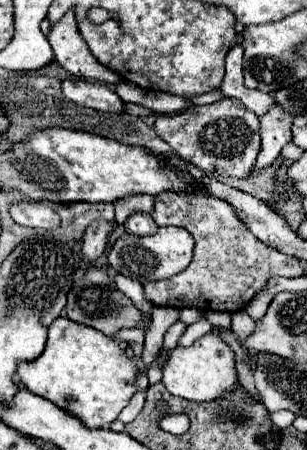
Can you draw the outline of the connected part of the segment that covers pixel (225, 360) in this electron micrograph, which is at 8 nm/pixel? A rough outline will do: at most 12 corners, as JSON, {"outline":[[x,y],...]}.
{"outline":[[209,332],[163,352],[163,384],[193,402],[239,386],[233,352]]}

